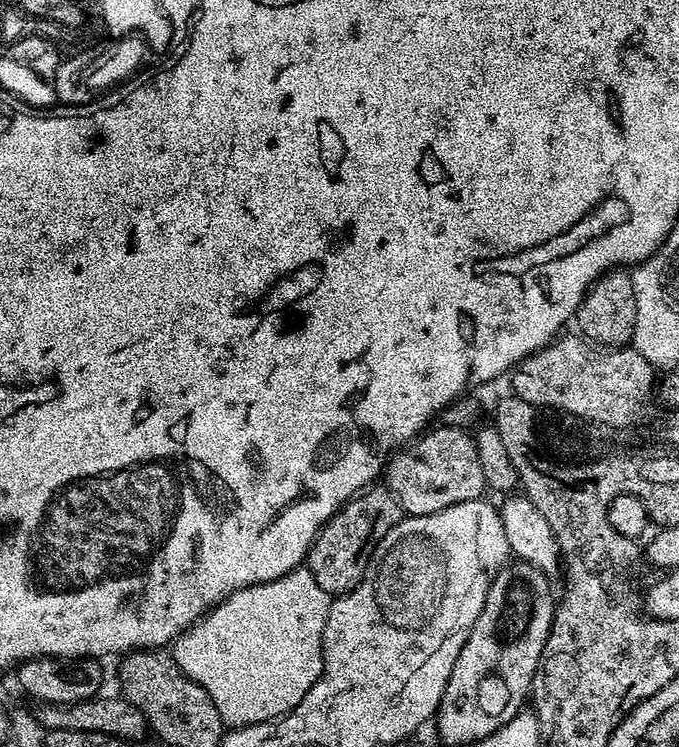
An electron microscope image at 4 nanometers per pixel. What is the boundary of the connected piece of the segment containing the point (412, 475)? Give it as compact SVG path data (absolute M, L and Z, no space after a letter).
M436 427L417 436L410 446L393 451L382 473L388 491L410 516L438 514L458 502L479 500L486 492L475 439L463 428Z

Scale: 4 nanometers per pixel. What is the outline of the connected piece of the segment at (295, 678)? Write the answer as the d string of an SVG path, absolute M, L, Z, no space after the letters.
M298 567L290 574L278 578L274 582L255 584L249 588L238 590L230 598L226 598L218 607L213 608L207 616L201 618L196 624L189 626L179 638L172 641L170 645L172 661L182 670L182 674L186 674L194 682L198 682L204 687L206 694L210 694L214 706L218 706L218 714L222 714L222 722L229 729L245 728L251 724L275 722L280 717L287 716L289 712L294 710L294 706L298 706L298 702L302 702L302 698L306 698L306 690L310 690L310 686L314 686L314 682L318 682L318 678L322 674L324 669L322 634L326 626L326 614L328 613L329 603L328 592L322 590L322 586L318 586L318 582L314 582L314 574L308 571L307 567Z

